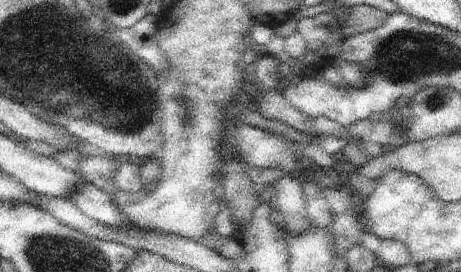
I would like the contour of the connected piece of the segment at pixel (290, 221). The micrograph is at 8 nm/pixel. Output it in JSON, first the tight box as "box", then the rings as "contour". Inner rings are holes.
{"box":[274,175,310,235],"contour":[[[284,175],[282,179],[274,181],[276,201],[274,209],[282,213],[284,227],[288,235],[302,235],[310,227],[310,217],[306,209],[306,199],[302,193],[302,183],[298,183],[296,175]]]}

